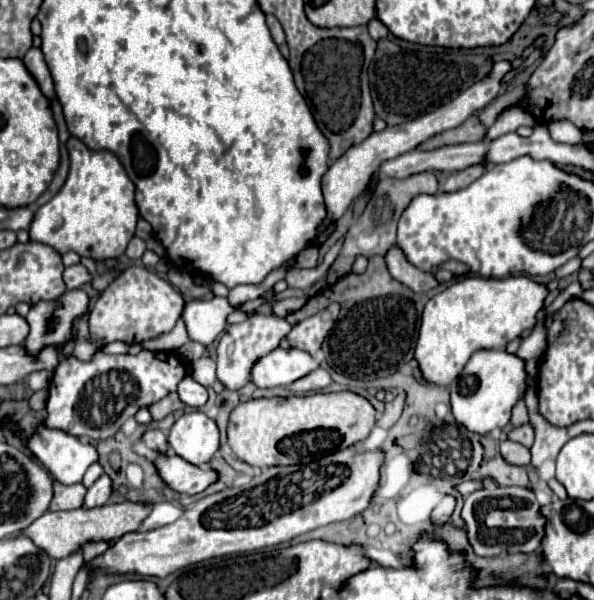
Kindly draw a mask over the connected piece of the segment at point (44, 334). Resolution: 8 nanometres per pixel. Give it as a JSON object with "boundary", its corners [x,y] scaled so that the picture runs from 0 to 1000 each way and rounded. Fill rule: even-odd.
{"boundary":[[[123,482],[123,485],[109,485],[106,492],[99,492],[96,498],[86,502],[66,502],[59,508],[52,508],[49,522],[42,525],[45,538],[49,538],[49,558],[39,568],[39,578],[49,592],[62,595],[69,582],[76,578],[96,578],[96,585],[103,585],[120,565],[123,565],[123,538],[146,525],[150,518],[150,492],[140,482]]]}

